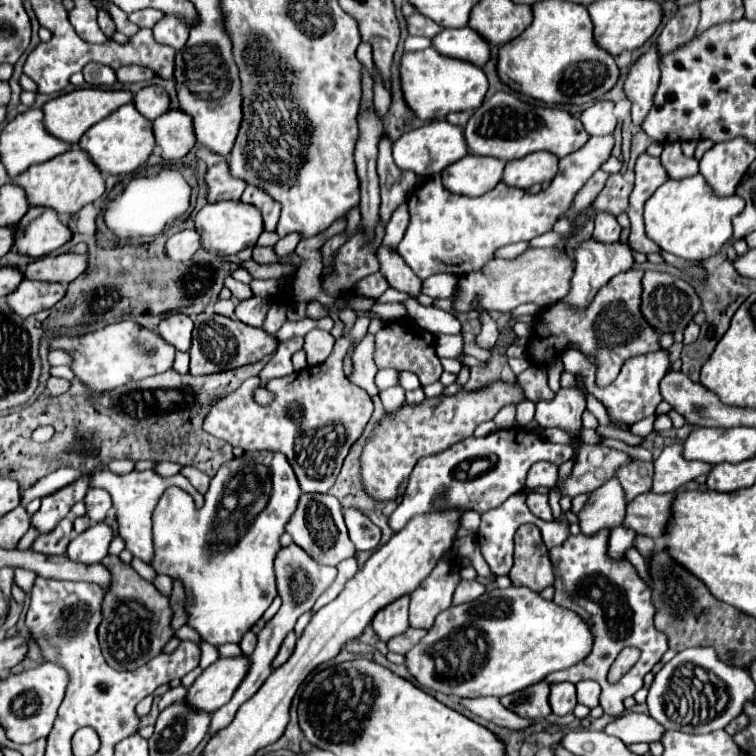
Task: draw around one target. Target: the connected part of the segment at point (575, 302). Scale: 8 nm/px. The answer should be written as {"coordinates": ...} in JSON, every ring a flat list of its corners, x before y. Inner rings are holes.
{"coordinates":[[589,238,589,240,579,242,573,248,573,254,575,254,575,260,577,260,577,270,575,270,573,280,571,280,571,290,563,300,569,302,571,306,577,306,577,308,585,308,605,282,609,282,619,272,631,270,631,266,633,266,631,248,625,242,603,244,603,242,597,242,595,238]]}

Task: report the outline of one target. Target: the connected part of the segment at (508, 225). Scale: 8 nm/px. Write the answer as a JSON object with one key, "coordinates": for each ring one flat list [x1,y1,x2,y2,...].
{"coordinates":[[591,136,581,150,559,160,557,176,537,194,509,188,499,182,489,194,477,198,457,196,445,190,441,176,435,174,425,184,417,186,407,200,411,222,397,252,421,280,441,272,465,276,473,270,483,270,485,264,495,258,497,248,549,232,553,224,571,210,577,190,581,190,581,186,611,156,611,148,613,136]]}

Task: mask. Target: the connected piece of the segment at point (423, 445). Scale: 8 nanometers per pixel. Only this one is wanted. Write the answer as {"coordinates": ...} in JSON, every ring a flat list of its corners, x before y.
{"coordinates":[[495,380,477,390,461,390,453,396,435,396,425,398,419,404,405,402,395,412,385,412,383,418,373,426,367,444,363,446,359,458,359,474,365,494,369,494,375,502,395,500,405,486,405,480,413,472,413,466,421,456,437,454,447,450,451,444,457,444,473,434,473,430,509,404,519,404,525,400,523,388,515,382]]}

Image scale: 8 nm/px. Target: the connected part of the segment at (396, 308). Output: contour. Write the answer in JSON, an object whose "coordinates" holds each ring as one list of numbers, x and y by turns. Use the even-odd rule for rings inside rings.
{"coordinates":[[399,302,397,304,375,304,371,310,375,314,379,314,383,320,385,318,405,318,407,316,403,304,399,304]]}

